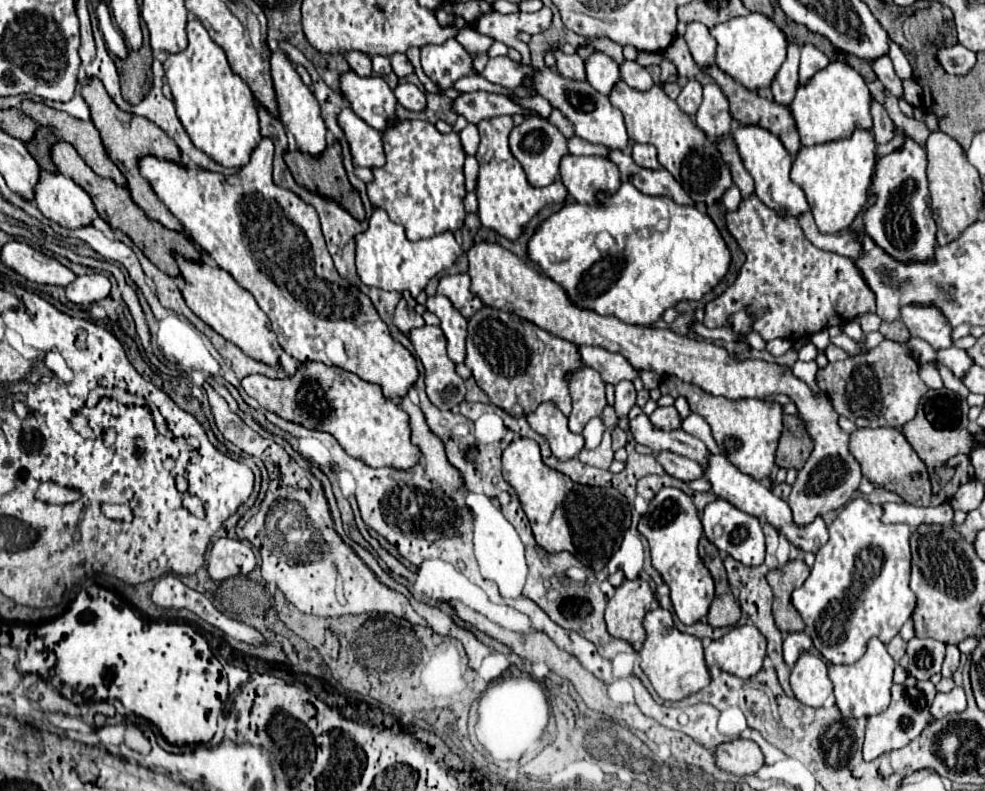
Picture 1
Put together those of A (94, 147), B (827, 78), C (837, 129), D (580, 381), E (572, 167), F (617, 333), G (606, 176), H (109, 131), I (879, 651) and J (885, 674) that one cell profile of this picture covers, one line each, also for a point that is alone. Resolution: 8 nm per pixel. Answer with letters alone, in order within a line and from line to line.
A
B C
D
E G
F
H
I J

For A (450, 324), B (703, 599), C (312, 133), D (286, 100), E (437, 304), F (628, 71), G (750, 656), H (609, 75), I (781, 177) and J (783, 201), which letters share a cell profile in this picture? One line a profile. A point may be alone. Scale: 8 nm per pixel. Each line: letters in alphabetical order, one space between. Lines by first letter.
A E
B
C D
F
G
H
I J

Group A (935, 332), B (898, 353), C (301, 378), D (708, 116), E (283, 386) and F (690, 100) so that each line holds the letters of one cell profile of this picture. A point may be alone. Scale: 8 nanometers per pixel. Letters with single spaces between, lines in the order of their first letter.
A
B
C E
D
F

